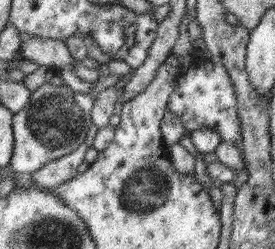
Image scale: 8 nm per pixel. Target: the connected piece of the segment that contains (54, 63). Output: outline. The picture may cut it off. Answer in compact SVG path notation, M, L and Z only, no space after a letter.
M32 36L20 48L23 60L34 63L37 67L51 67L55 71L60 69L74 70L73 58L62 40L41 39Z

